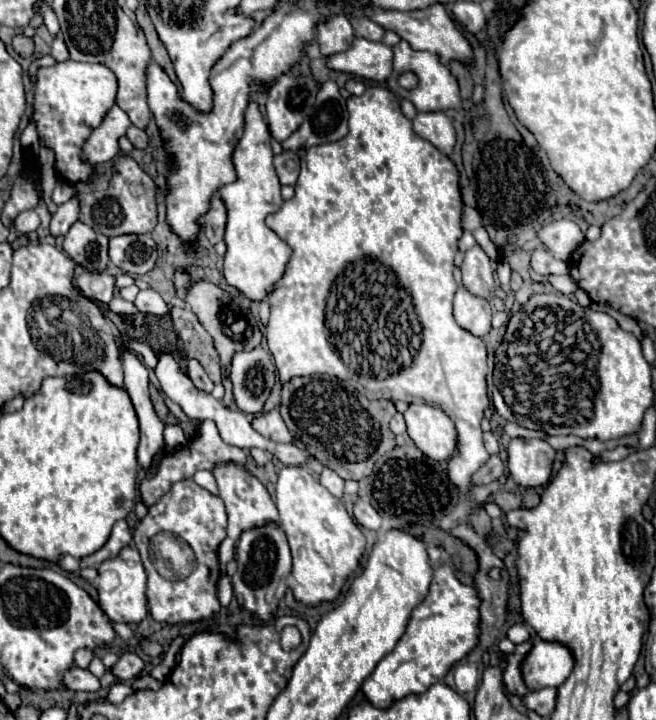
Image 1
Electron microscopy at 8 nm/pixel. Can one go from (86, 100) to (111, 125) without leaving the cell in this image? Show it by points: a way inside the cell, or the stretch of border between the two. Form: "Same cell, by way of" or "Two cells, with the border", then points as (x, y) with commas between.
Two cells, with the border (94, 167), (82, 160), (82, 146), (92, 133), (92, 130), (102, 123), (110, 108), (116, 105)

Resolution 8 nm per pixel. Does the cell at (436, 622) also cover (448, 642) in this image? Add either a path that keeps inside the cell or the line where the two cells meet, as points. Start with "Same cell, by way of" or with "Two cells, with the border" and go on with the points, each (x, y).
Same cell, by way of (437, 634)

